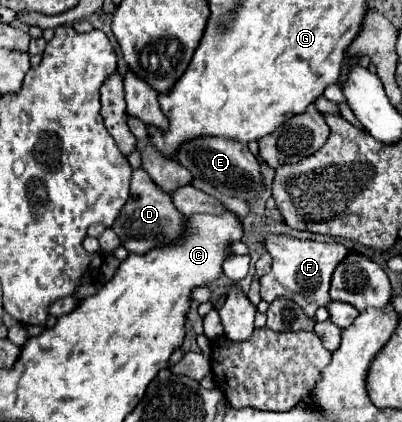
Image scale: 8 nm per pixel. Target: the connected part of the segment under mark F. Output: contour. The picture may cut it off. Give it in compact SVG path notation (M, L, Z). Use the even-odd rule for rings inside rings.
M270 234L264 240L266 252L272 256L272 268L268 274L260 278L260 294L262 300L272 302L276 296L288 296L296 300L296 304L302 304L304 312L314 318L314 312L318 306L328 306L330 296L330 278L334 268L344 260L348 250L340 242L314 242L314 240L298 240L286 234Z

